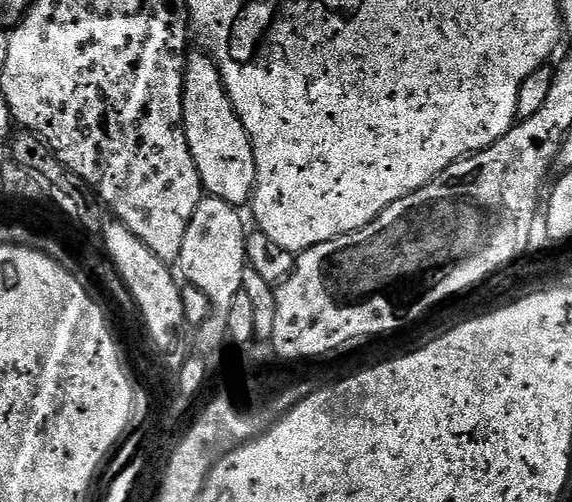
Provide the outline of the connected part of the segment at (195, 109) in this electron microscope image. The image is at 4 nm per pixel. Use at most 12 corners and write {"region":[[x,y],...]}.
{"region":[[215,61],[184,67],[184,134],[209,197],[256,192],[246,127]]}

